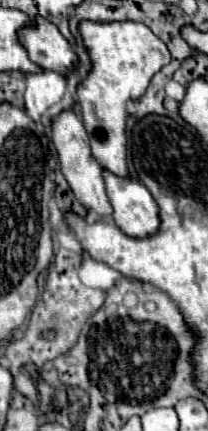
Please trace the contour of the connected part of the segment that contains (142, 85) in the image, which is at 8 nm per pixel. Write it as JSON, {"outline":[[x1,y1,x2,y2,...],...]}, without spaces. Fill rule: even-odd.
{"outline":[[82,21,80,31,84,45,90,51,94,63,92,73,78,87,78,105,82,109,84,127,90,135,90,147,94,159,110,173,118,177,128,177,126,163,126,103,138,99,146,93,146,87,154,73,158,73,166,63,170,63,170,51,166,45,144,25,134,21,114,21,114,23,94,23]]}

